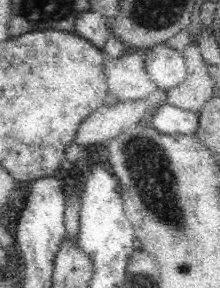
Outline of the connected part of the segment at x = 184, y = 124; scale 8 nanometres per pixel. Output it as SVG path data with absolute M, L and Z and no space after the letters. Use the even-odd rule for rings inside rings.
M166 103L153 113L151 125L160 135L190 135L197 131L198 115Z

